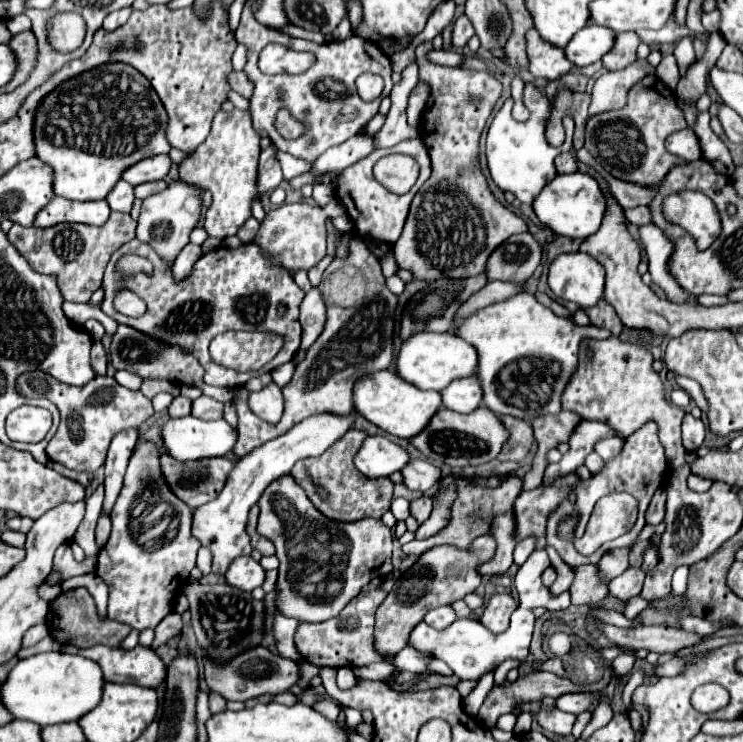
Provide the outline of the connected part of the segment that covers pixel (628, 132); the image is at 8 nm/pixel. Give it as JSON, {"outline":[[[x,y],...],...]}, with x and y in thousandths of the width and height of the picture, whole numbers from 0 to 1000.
{"outline":[[[882,102],[863,108],[849,119],[847,137],[838,148],[795,156],[787,173],[787,199],[806,224],[820,229],[830,243],[882,251],[908,221],[922,221],[895,202],[895,186],[925,170],[919,151],[911,146],[906,124]]]}

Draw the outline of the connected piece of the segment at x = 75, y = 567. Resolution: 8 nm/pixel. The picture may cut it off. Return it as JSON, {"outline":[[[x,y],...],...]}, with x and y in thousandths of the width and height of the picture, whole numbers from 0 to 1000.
{"outline":[[[85,733],[79,736],[79,741],[74,744],[74,763],[71,768],[82,771],[85,774],[85,782],[96,779],[96,776],[106,776],[106,774],[117,774],[125,768],[125,760],[122,755],[112,755],[112,757],[104,757],[98,752],[98,744],[96,744],[96,736],[93,733]]]}

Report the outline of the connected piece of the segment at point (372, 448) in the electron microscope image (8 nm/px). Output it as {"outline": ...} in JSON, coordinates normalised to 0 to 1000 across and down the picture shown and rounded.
{"outline":[[[494,588],[478,612],[478,631],[494,644],[515,644],[540,633],[550,612],[518,588]]]}

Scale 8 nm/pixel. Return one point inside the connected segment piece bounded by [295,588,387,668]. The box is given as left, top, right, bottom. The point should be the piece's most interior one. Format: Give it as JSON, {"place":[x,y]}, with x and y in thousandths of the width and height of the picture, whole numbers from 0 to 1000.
{"place":[467,863]}

